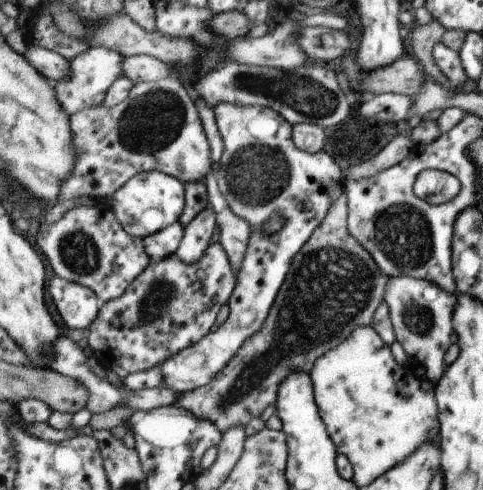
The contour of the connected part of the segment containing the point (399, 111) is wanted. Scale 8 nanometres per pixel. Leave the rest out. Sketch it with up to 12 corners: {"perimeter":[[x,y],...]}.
{"perimeter":[[371,95],[356,104],[364,118],[400,122],[413,98]]}

